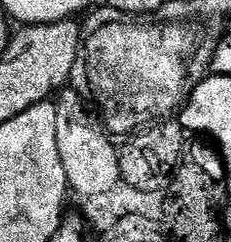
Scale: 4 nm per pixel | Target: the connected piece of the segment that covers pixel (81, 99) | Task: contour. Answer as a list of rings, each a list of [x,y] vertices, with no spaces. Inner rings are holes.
[[[63,89],[56,98],[56,148],[60,148],[60,164],[64,164],[67,187],[73,193],[75,190],[79,194],[78,198],[83,200],[90,196],[103,195],[104,192],[111,191],[122,182],[120,160],[118,159],[120,150],[117,145],[114,147],[110,143],[112,141],[111,135],[97,121],[94,123],[89,118],[92,106],[88,101],[87,95],[85,93],[83,93],[84,95],[77,94],[76,91],[70,89]]]

